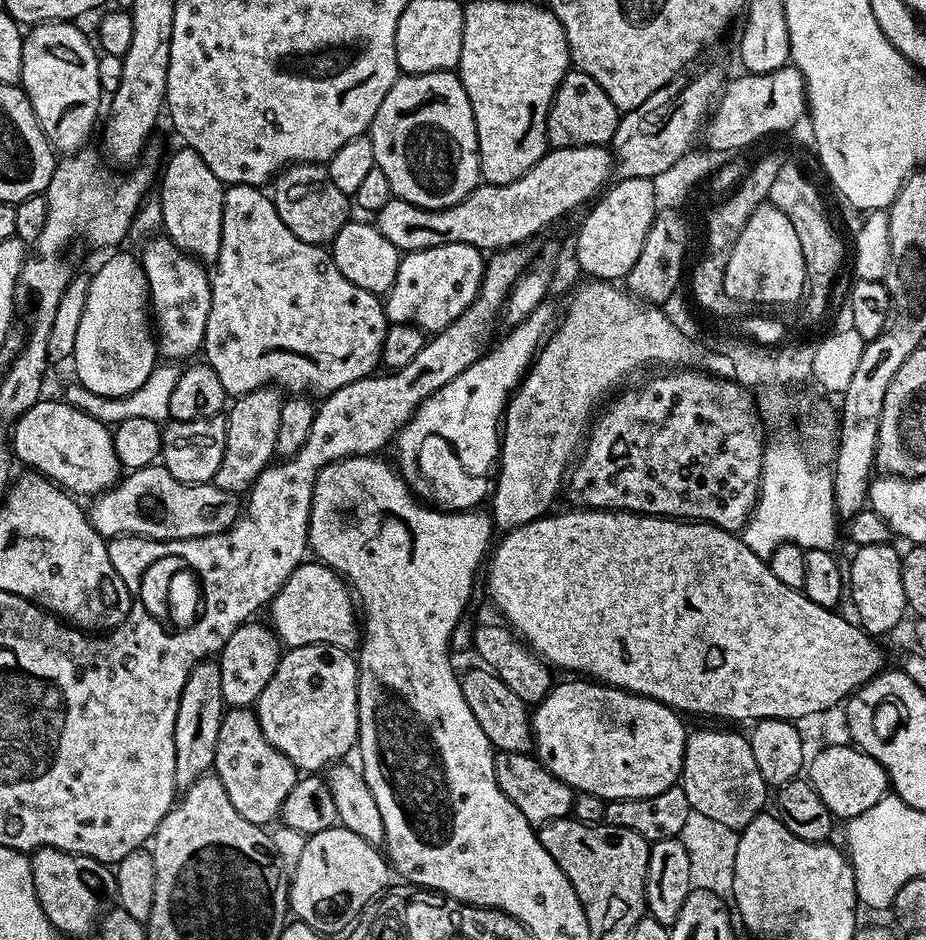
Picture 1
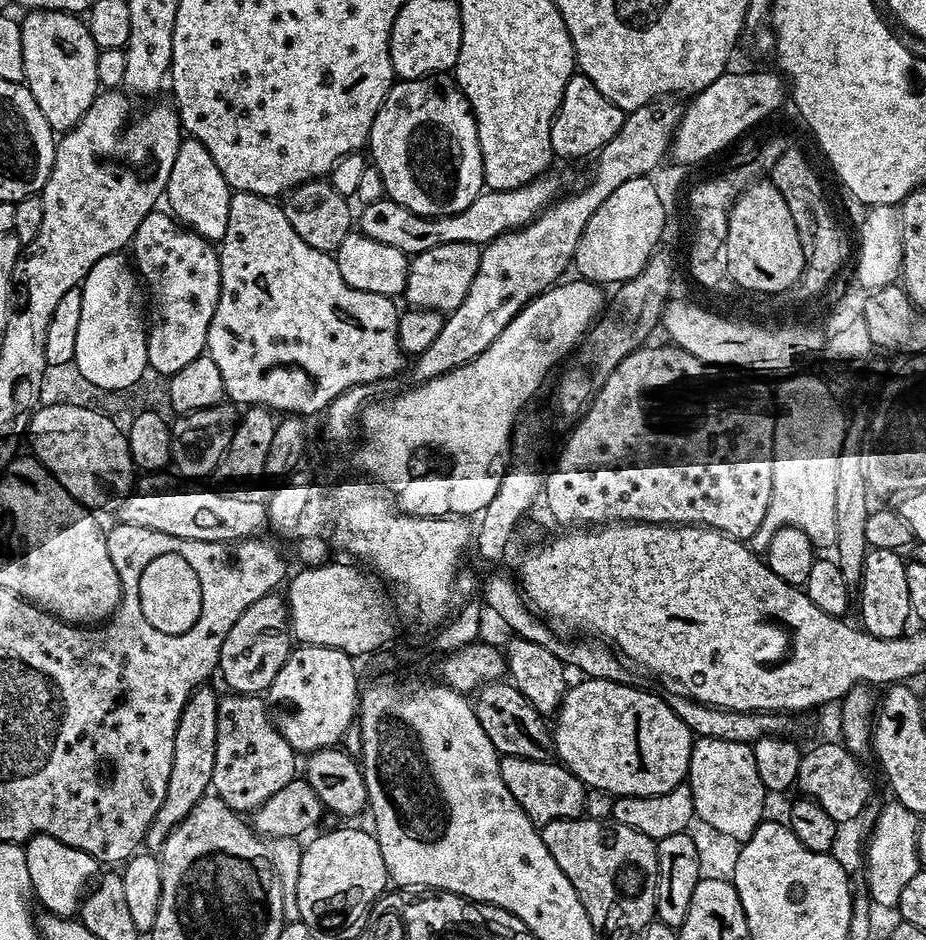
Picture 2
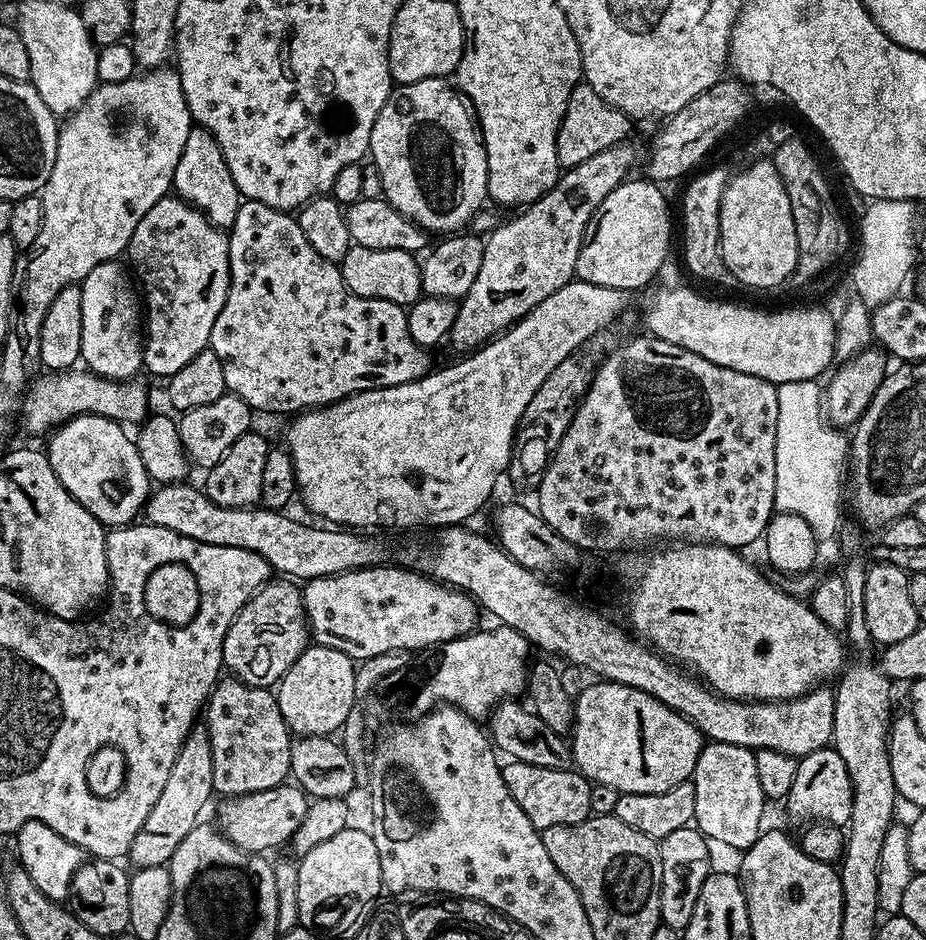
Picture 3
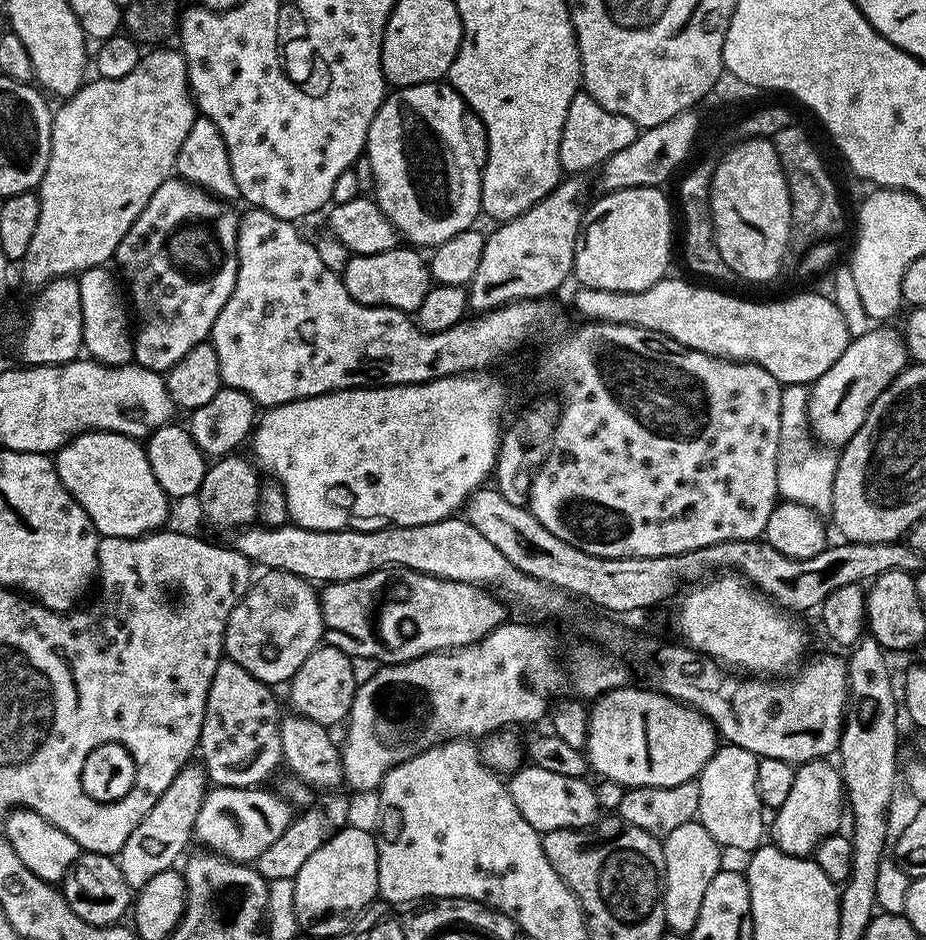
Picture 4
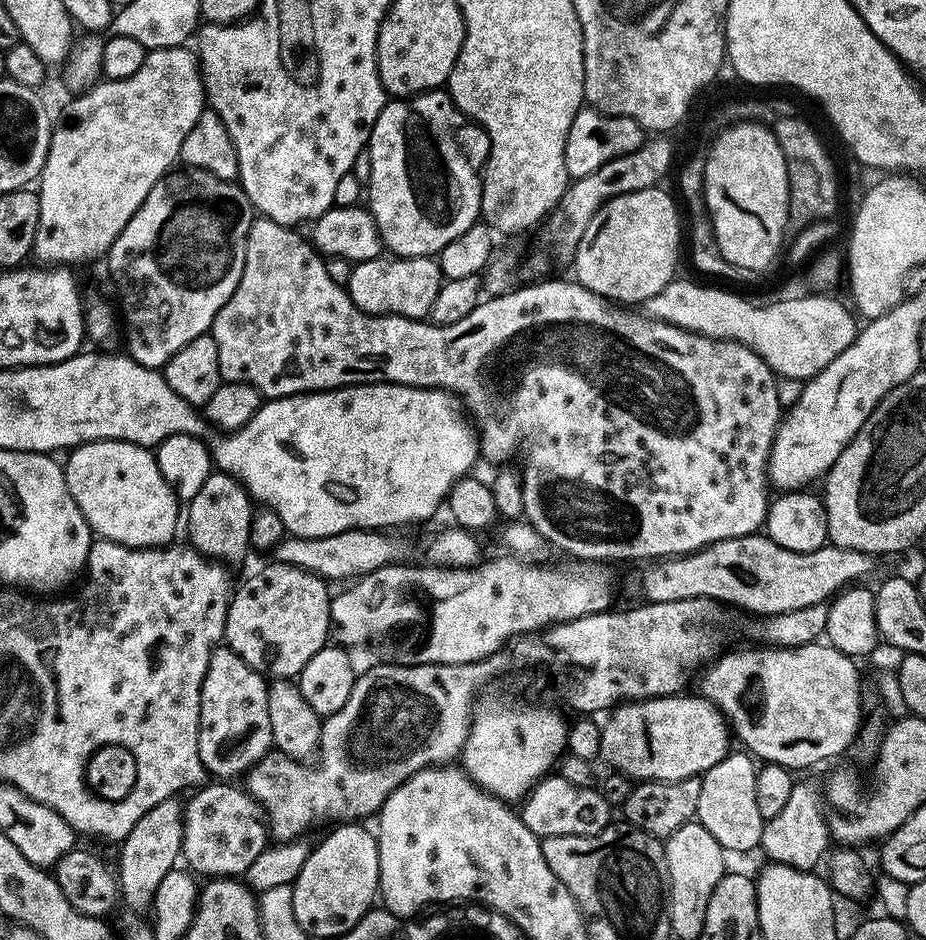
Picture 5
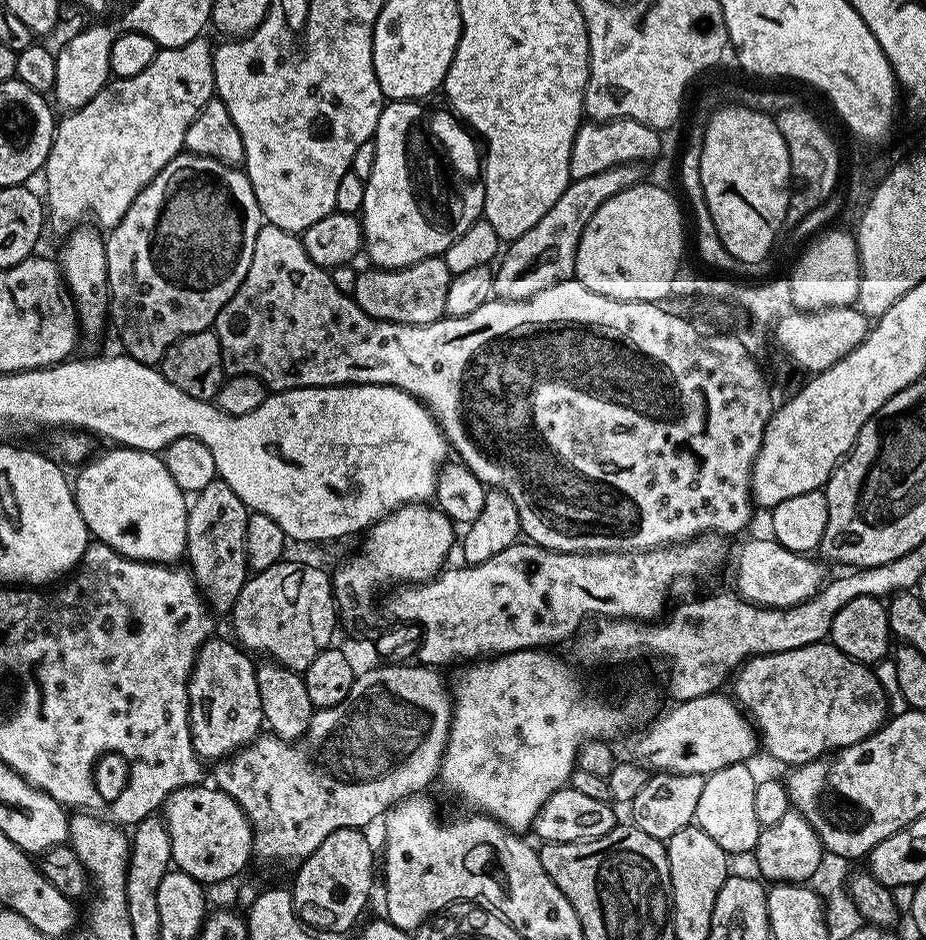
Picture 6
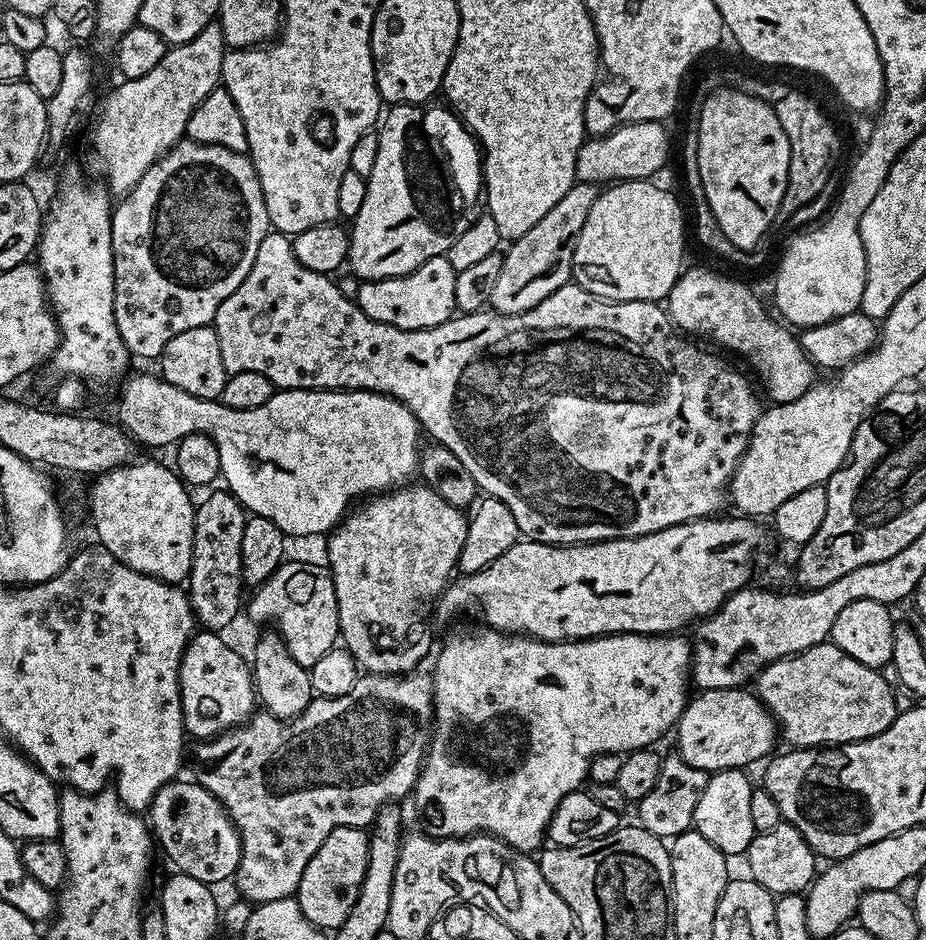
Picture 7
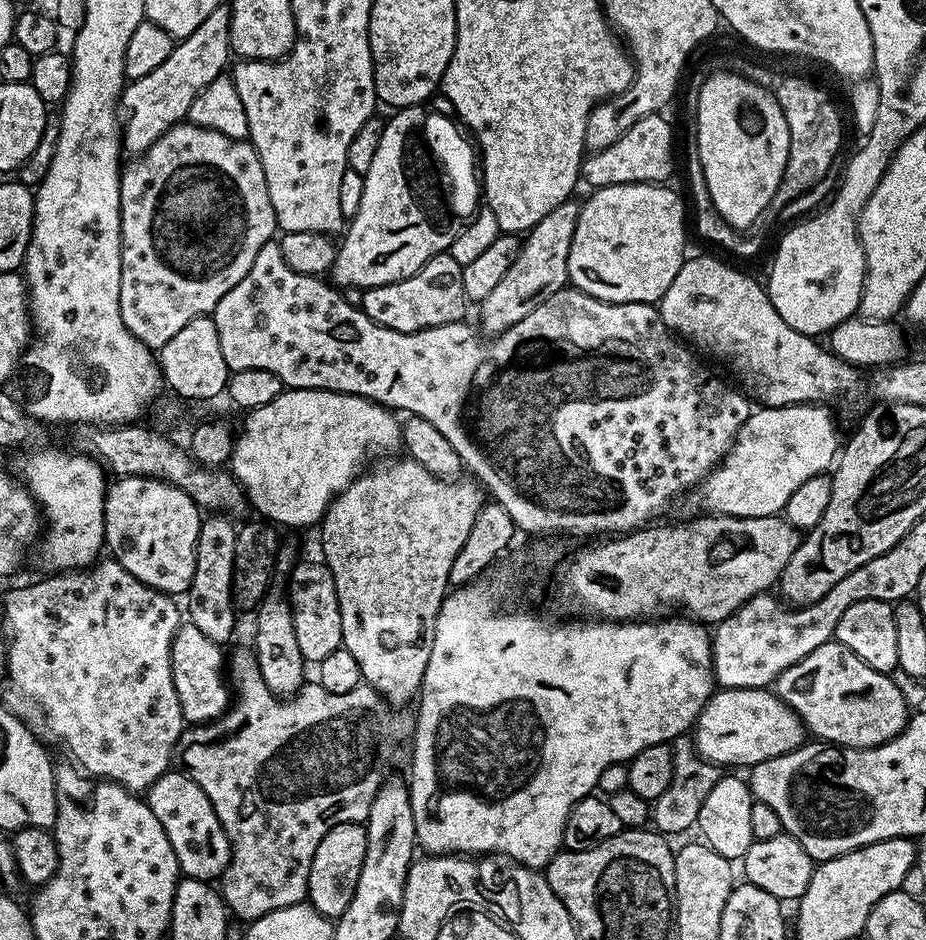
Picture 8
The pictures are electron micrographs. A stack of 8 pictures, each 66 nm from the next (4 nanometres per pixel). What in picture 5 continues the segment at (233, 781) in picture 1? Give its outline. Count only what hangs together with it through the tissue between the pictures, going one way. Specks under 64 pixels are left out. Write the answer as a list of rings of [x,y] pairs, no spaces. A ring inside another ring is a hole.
[[[218,646],[210,654],[206,678],[200,691],[200,729],[198,754],[205,773],[228,782],[231,776],[243,777],[262,757],[273,751],[270,728],[269,681],[261,672],[255,672],[234,650]]]

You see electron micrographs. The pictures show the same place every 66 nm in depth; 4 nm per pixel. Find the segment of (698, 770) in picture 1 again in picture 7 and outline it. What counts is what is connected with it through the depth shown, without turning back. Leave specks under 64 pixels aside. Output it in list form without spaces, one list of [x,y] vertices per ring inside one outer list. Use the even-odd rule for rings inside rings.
[[[738,768],[711,773],[706,790],[702,790],[702,799],[698,801],[698,810],[694,810],[694,831],[714,842],[725,856],[747,852],[750,842],[757,835],[750,814],[750,794],[754,784],[748,781],[748,774]]]

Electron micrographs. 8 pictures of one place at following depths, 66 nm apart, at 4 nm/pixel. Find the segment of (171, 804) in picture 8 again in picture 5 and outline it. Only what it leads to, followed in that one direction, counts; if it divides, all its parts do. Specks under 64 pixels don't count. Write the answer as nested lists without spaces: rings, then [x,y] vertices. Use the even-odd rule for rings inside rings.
[[[228,782],[207,783],[197,789],[189,801],[185,803],[183,846],[181,855],[187,867],[197,875],[206,878],[236,878],[245,875],[246,870],[268,846],[270,832],[267,827],[267,816],[264,808],[253,799],[245,789],[234,787]]]

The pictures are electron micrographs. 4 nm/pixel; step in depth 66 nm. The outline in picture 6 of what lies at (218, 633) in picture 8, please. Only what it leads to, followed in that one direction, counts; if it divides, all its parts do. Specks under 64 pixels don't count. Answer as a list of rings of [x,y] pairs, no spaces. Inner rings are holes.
[[[219,478],[191,497],[186,518],[186,564],[213,613],[231,613],[242,594],[242,586],[248,581],[250,569],[246,558],[246,526],[249,515],[250,509],[242,502],[242,498],[238,498],[238,494],[234,494],[234,490],[230,490],[230,486],[226,486],[226,482]]]

